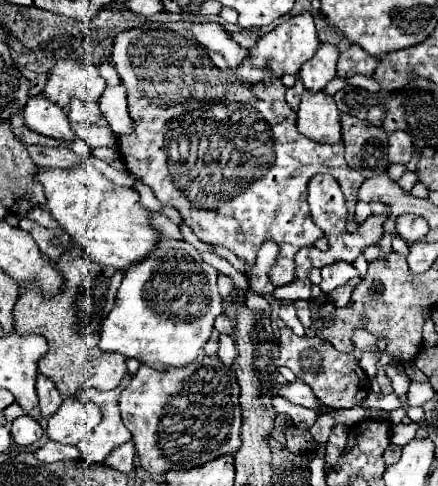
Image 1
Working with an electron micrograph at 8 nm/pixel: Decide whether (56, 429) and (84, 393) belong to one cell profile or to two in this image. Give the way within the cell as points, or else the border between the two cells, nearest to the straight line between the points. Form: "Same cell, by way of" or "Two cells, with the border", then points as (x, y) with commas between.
Two cells, with the border (77, 396), (84, 402), (92, 401), (94, 404), (97, 404), (103, 416), (102, 422), (78, 445)

